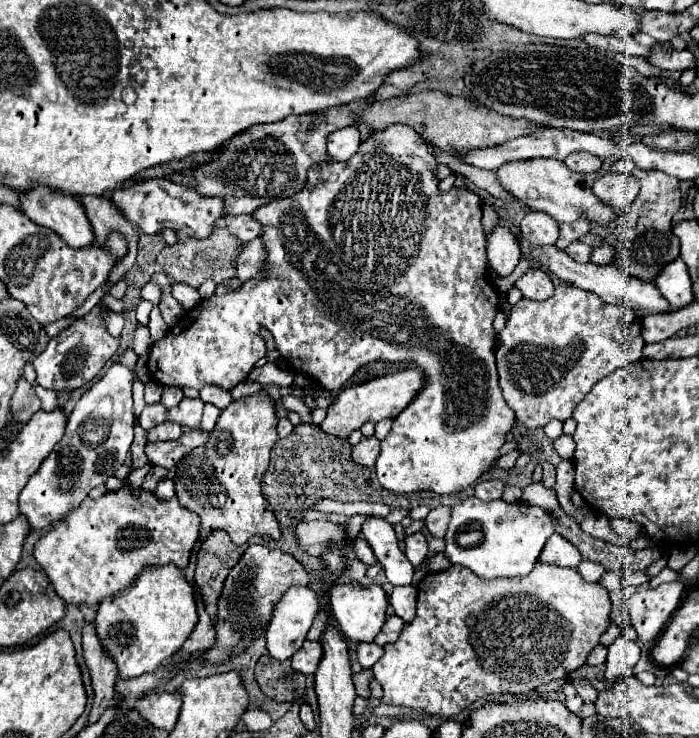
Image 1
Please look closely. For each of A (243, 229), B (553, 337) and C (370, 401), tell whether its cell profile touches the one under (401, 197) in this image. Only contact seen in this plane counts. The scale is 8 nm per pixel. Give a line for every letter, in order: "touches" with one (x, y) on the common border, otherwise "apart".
A: touches (259, 223)
B: touches (498, 381)
C: touches (418, 393)

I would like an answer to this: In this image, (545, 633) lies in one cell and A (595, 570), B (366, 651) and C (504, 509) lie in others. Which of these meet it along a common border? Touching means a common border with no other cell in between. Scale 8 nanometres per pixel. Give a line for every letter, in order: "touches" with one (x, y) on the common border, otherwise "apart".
A: touches (584, 579)
B: touches (379, 658)
C: touches (492, 578)

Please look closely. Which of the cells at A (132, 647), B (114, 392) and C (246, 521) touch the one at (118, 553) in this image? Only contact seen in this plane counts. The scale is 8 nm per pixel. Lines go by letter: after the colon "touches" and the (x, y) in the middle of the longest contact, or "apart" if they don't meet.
A: touches (139, 574)
B: touches (70, 511)
C: touches (193, 511)

